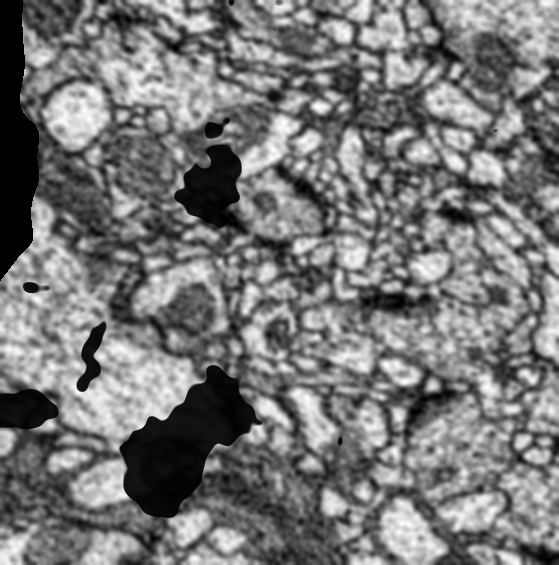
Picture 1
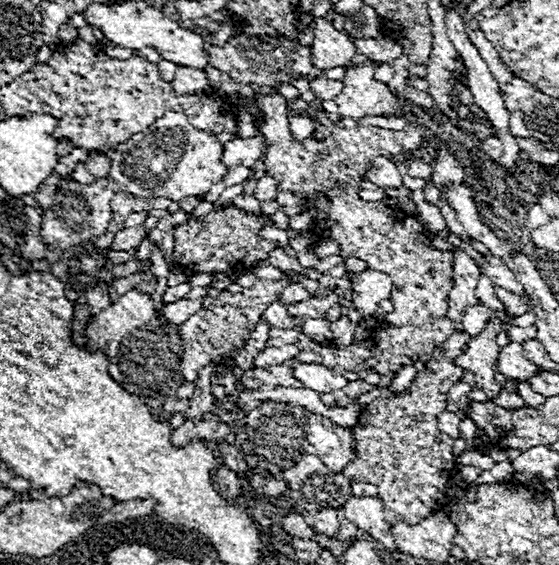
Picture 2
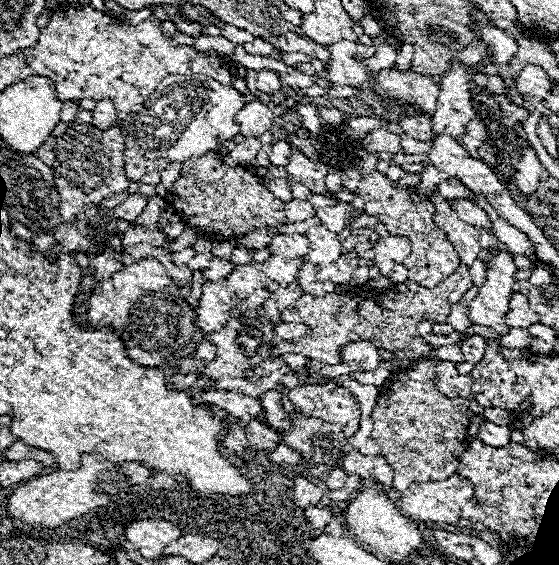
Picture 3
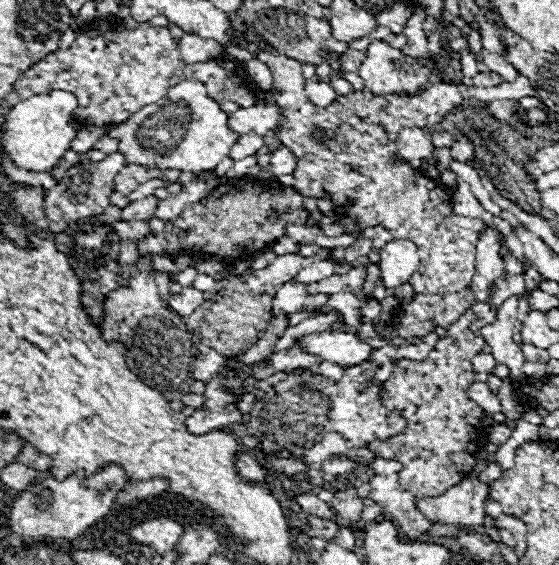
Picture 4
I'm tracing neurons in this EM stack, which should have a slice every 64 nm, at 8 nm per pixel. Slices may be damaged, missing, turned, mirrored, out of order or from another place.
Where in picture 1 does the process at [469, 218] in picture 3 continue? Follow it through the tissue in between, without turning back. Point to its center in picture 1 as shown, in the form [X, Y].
[503, 227]

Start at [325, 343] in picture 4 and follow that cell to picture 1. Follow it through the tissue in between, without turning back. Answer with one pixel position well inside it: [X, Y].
[397, 370]

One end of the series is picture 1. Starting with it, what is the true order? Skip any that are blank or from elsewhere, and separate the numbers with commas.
1, 3, 2, 4

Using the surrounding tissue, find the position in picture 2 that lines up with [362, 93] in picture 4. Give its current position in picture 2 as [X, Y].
[343, 122]

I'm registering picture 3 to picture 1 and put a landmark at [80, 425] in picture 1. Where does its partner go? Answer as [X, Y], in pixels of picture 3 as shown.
[37, 436]

